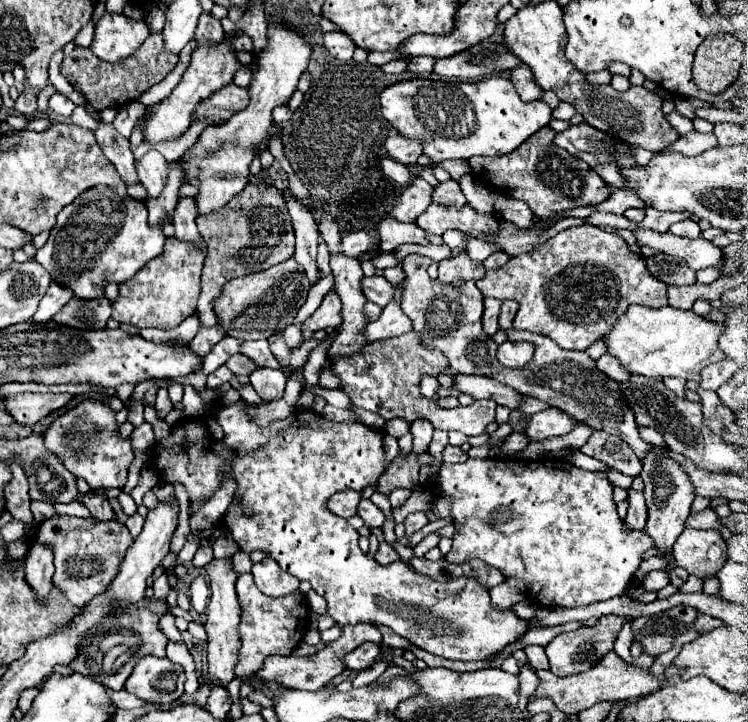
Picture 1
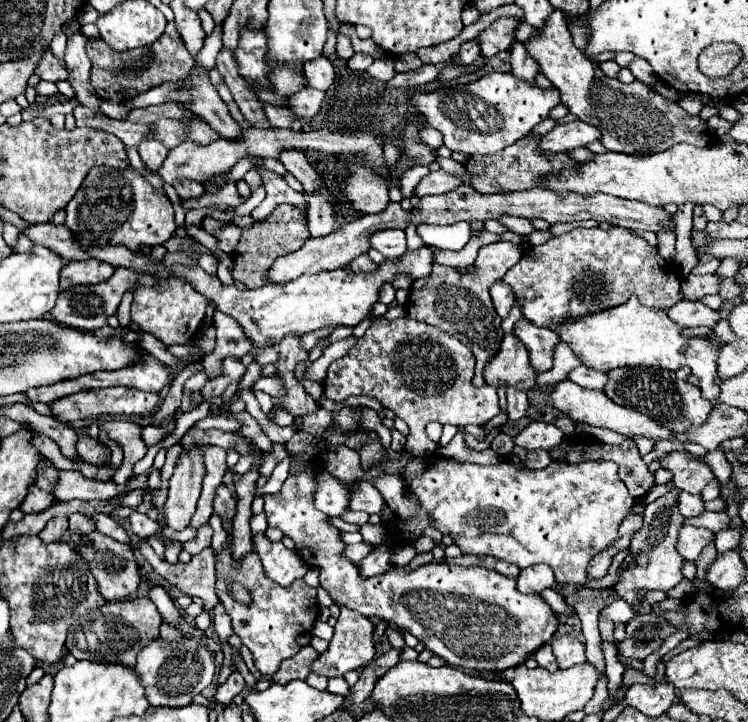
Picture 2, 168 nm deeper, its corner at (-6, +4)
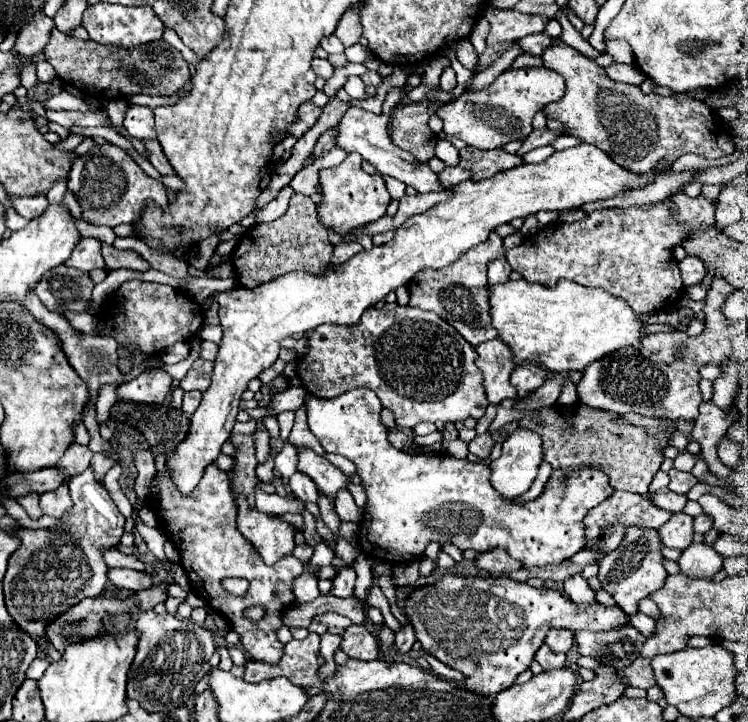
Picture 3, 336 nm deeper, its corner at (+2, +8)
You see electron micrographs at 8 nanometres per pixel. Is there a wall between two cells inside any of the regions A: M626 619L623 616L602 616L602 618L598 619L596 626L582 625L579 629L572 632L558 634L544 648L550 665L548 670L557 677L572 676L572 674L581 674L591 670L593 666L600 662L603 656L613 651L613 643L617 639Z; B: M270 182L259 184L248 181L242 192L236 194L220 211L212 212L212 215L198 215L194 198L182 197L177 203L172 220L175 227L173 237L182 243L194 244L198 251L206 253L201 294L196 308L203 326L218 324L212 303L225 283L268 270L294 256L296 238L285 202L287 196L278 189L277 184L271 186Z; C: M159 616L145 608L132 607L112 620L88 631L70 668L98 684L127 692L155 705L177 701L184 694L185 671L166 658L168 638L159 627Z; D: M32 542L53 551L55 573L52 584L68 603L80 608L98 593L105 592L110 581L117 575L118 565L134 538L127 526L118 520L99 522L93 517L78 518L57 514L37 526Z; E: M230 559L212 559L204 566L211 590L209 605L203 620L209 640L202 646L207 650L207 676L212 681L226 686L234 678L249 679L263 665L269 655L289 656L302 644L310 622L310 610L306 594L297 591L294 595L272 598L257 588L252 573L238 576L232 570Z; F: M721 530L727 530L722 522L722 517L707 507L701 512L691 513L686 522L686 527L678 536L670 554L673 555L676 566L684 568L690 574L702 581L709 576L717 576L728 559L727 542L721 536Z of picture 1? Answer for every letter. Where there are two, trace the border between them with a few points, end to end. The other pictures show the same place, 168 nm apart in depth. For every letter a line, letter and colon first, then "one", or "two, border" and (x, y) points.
A: one
B: two, border (198, 215), (195, 223), (207, 245), (207, 253)
C: two, border (164, 657), (152, 654), (145, 655), (128, 675), (123, 684), (124, 687)
D: one
E: two, border (238, 576), (235, 592), (240, 613), (236, 626), (239, 646), (233, 665), (235, 677)
F: two, border (686, 527), (713, 528), (719, 532)

